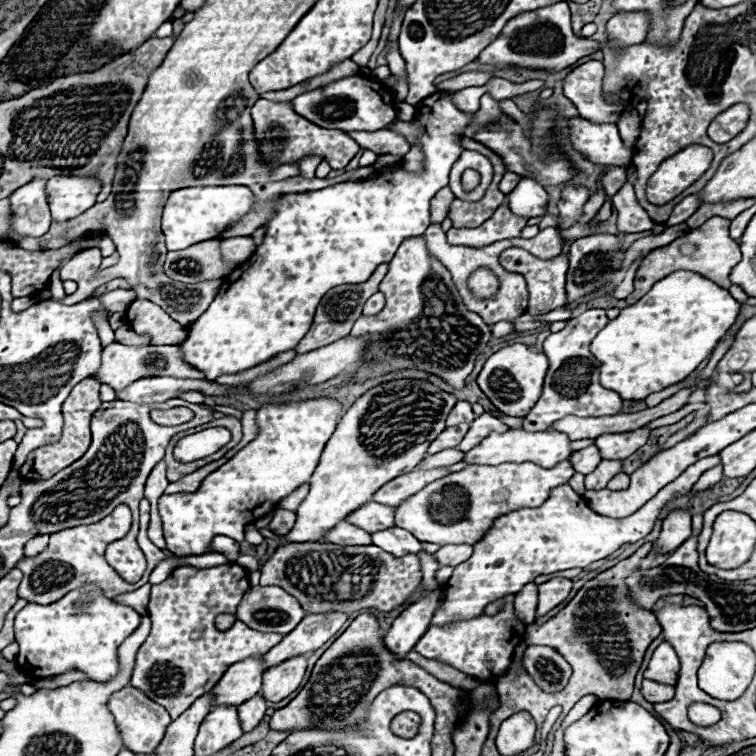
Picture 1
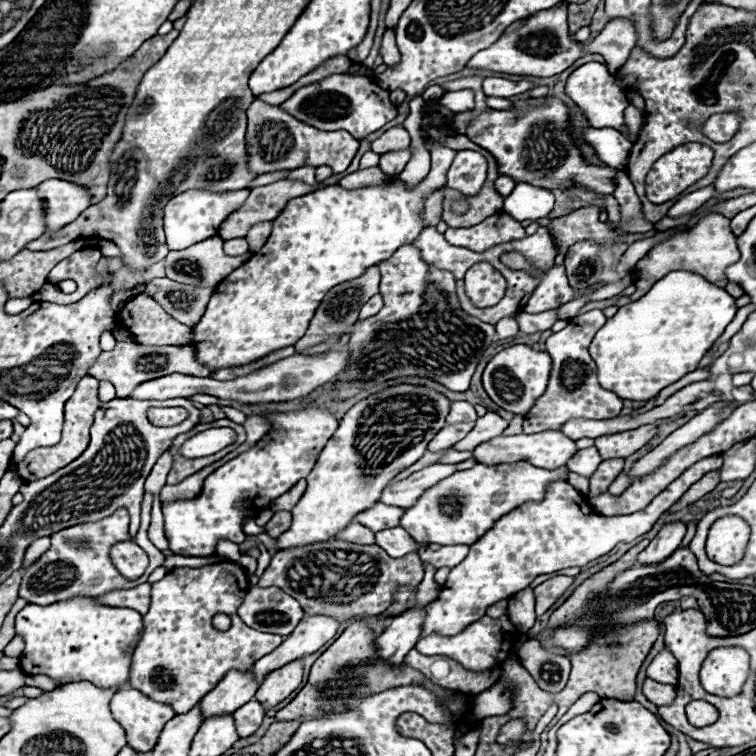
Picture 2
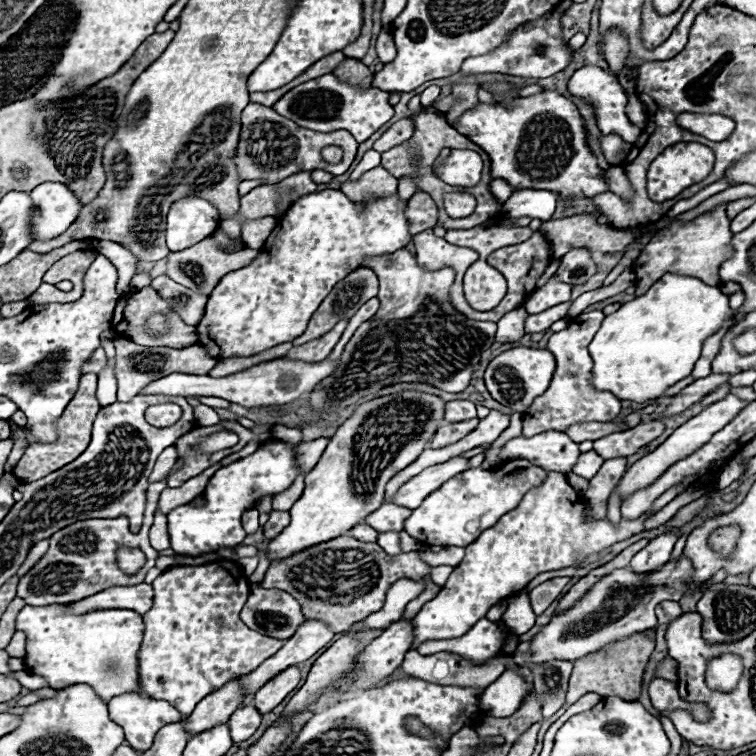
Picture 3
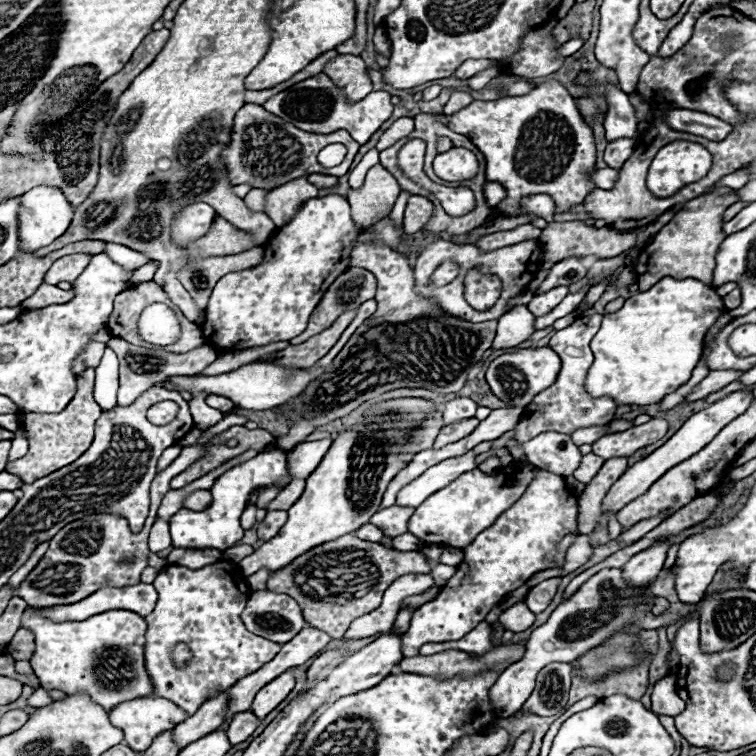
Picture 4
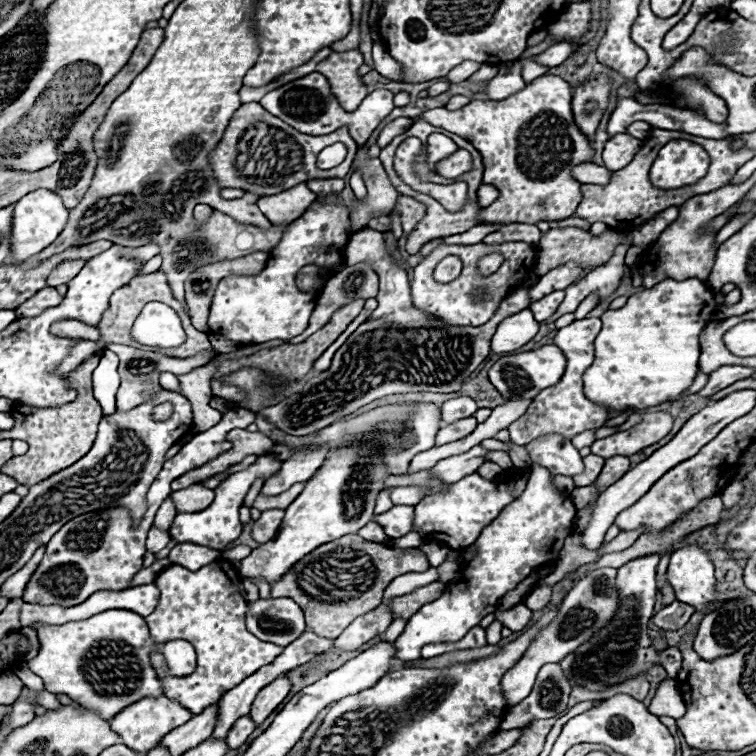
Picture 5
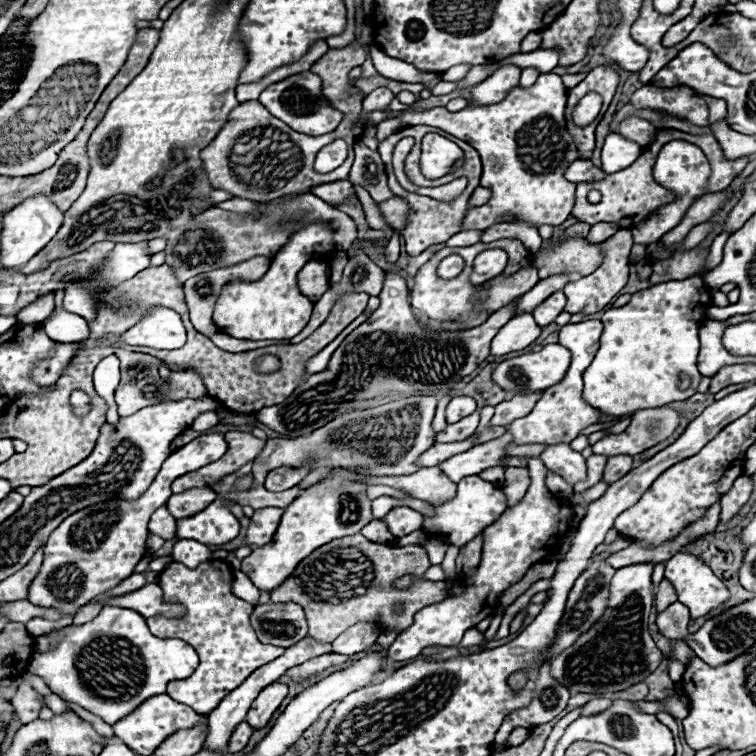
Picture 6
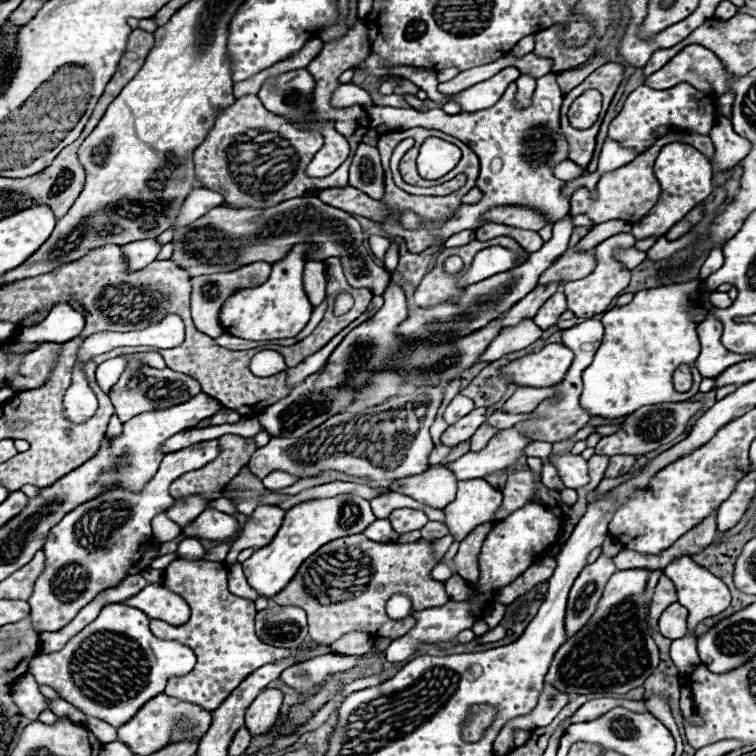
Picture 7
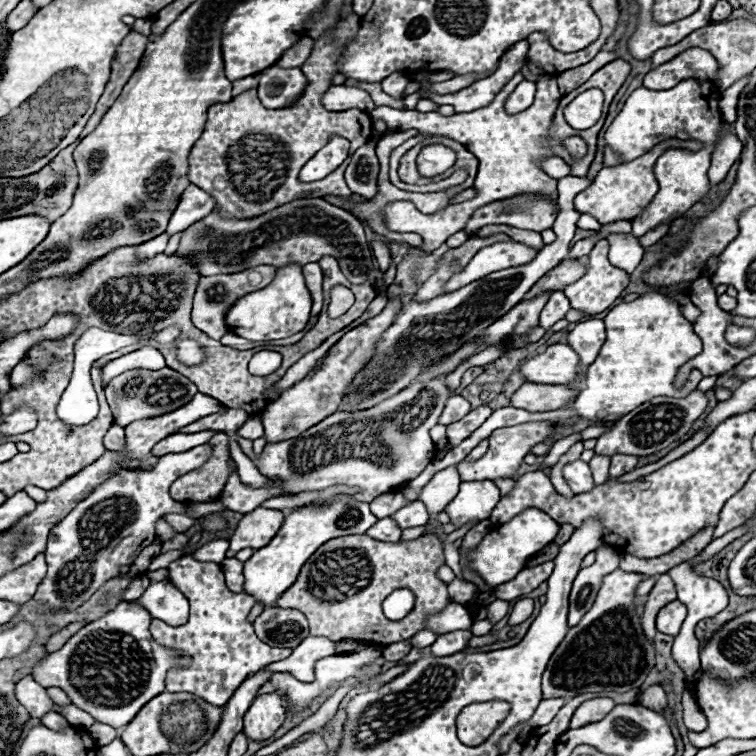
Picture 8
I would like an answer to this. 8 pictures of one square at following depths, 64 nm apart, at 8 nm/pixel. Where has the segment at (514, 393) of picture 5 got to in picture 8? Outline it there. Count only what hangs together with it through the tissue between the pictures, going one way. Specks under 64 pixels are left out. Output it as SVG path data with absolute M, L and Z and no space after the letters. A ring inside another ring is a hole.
M558 342L548 346L546 352L530 360L524 360L520 372L528 382L570 384L578 376L584 378L584 372L578 372L578 368L580 368L580 358L572 350L572 346Z

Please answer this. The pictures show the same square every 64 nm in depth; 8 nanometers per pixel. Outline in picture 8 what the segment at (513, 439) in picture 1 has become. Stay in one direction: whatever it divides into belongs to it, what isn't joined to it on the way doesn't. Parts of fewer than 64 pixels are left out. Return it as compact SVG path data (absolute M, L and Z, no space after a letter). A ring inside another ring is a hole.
M574 460L564 466L564 480L572 488L574 494L586 494L594 488L594 480L590 474L590 468L582 460Z

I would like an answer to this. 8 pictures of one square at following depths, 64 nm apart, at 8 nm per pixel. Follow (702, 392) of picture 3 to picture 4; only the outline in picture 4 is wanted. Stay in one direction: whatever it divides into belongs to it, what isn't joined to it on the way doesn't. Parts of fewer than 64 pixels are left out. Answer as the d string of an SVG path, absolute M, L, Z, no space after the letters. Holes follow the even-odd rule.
M712 370L694 390L692 394L686 396L684 402L692 402L692 400L702 400L712 392L722 390L724 386L728 386L730 382L734 382L736 378L740 378L744 372L742 370Z

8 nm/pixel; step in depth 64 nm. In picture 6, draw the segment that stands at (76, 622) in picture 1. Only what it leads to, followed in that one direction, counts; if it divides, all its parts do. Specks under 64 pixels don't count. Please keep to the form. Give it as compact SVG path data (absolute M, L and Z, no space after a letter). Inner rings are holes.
M104 606L94 620L52 634L60 636L60 644L54 650L32 654L28 672L40 676L66 702L82 706L108 724L116 724L150 696L164 694L170 680L190 676L198 664L192 646L178 638L152 636L146 618L130 608Z

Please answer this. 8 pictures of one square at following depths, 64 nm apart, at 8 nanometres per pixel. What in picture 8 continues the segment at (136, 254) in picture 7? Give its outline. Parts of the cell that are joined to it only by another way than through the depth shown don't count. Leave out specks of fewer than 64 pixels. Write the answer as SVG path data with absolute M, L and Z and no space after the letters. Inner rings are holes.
M164 232L164 234L160 234L160 236L156 236L156 238L152 238L152 240L144 242L144 244L140 244L140 246L136 246L138 258L140 258L140 260L148 260L148 258L152 258L152 256L164 252L168 240L170 240L170 236Z

